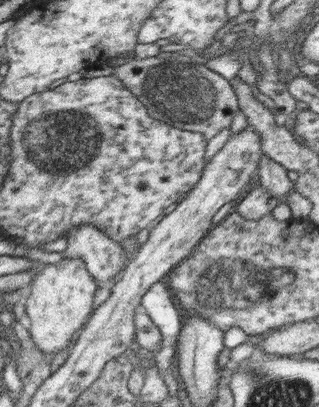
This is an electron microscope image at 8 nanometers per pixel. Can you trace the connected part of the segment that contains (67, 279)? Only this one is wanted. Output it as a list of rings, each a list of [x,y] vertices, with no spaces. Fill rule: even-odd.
[[[63,258],[55,265],[45,265],[41,273],[30,283],[31,294],[25,302],[25,310],[31,326],[30,338],[42,354],[56,355],[69,346],[71,338],[88,321],[93,312],[93,296],[99,284],[86,271],[80,258]]]

